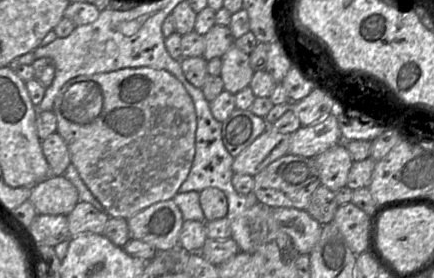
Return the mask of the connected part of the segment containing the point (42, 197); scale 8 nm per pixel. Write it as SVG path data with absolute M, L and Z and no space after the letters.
M60 175L33 185L29 201L37 214L68 215L79 202L79 196L76 187Z

